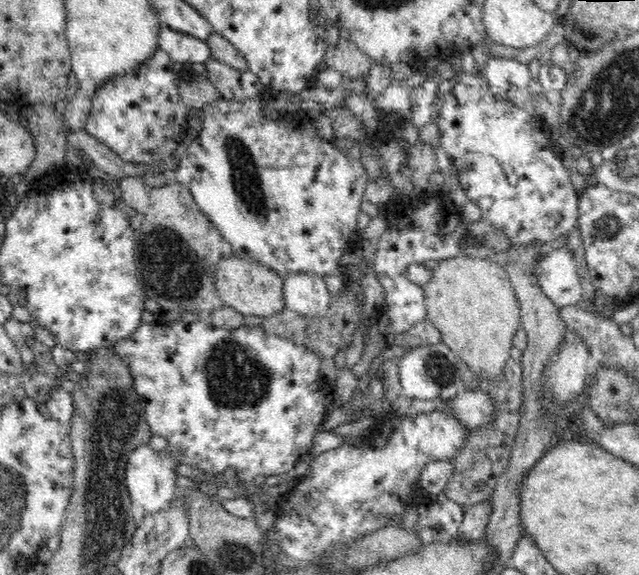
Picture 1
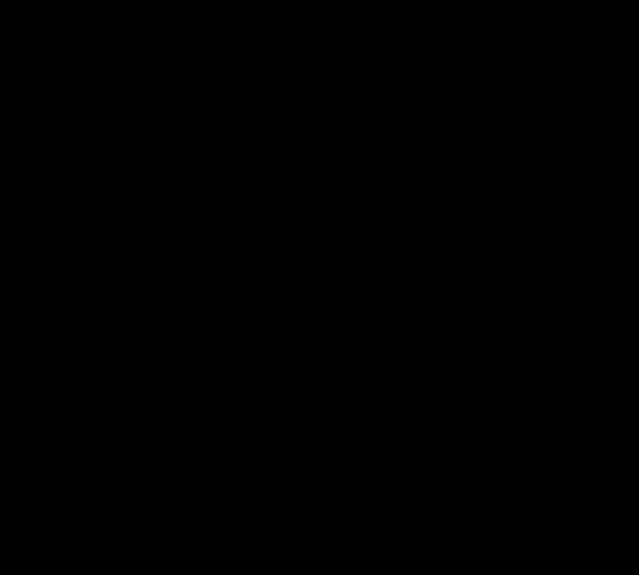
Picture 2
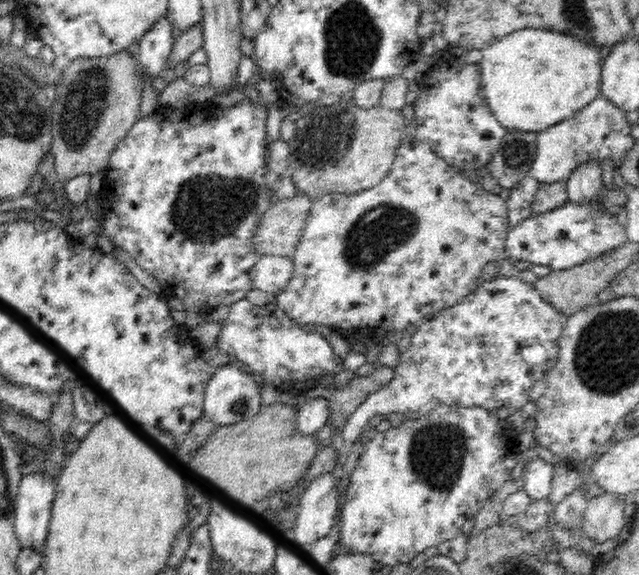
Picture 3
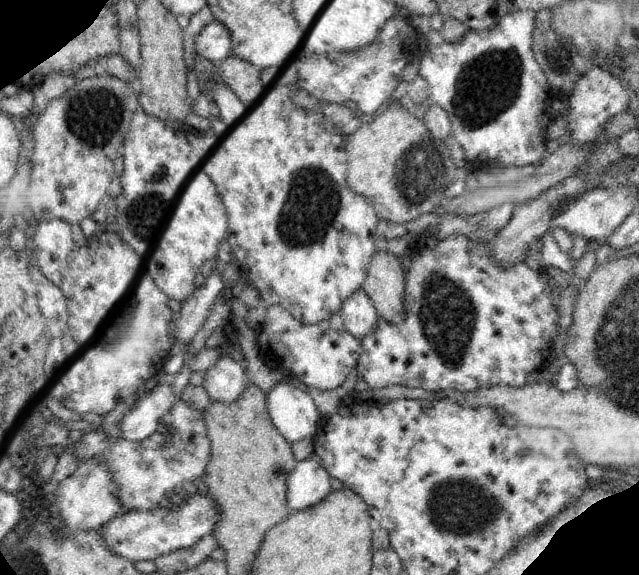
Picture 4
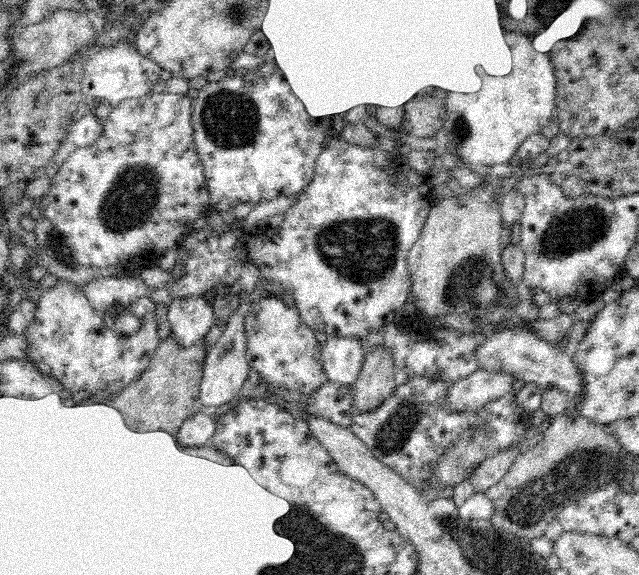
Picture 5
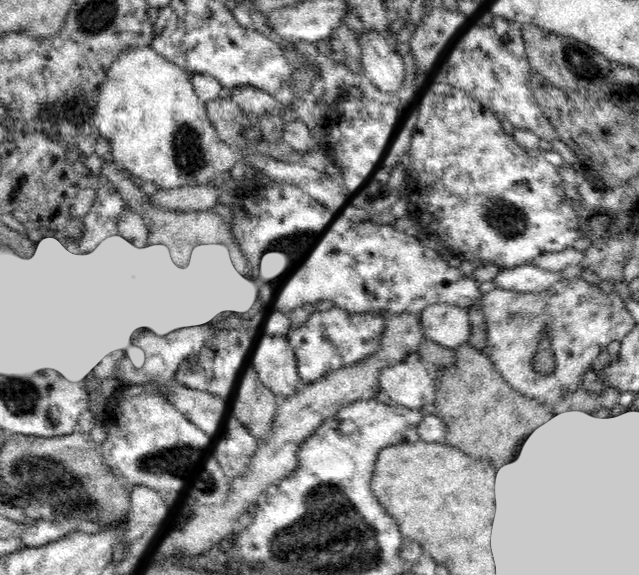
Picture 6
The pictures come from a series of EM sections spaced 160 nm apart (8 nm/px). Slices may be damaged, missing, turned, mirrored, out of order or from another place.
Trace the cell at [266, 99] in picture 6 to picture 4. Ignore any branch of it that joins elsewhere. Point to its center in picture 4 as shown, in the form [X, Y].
[243, 81]

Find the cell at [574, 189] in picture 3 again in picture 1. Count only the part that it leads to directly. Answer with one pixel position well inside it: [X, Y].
[171, 11]

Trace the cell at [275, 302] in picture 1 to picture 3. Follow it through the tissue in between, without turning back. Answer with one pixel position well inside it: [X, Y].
[279, 229]

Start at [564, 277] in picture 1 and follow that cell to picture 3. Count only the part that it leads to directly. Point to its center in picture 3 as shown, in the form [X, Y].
[318, 506]

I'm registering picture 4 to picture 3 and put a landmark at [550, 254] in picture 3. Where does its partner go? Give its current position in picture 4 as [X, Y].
[197, 98]

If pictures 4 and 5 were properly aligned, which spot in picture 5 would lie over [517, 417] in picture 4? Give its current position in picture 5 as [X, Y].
[403, 513]

